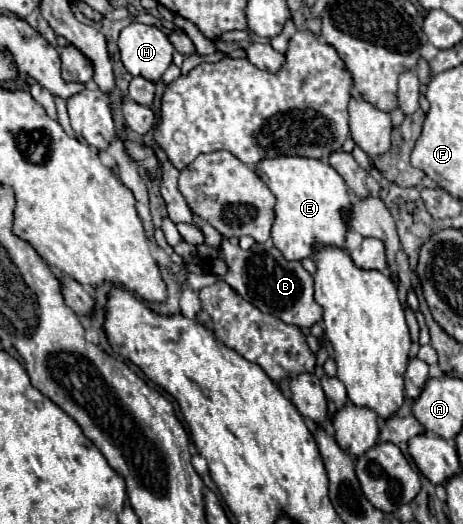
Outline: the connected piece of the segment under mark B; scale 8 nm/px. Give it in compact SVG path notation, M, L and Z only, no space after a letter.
M228 238L222 240L222 258L228 264L228 274L224 280L260 312L272 314L286 324L300 328L310 328L322 320L322 306L314 300L314 280L302 268L300 262L288 262L272 240L264 244L254 244L250 250L242 250L238 244L232 244Z

